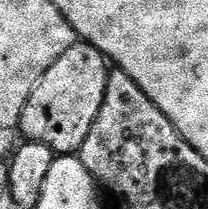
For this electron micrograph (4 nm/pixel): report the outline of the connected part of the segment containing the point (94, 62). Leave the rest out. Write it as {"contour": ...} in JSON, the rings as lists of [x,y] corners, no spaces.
{"contour":[[[78,42],[70,46],[70,50],[42,74],[38,86],[34,86],[34,94],[26,98],[20,115],[19,135],[24,135],[25,141],[42,142],[42,146],[50,146],[57,154],[79,153],[82,142],[90,135],[90,126],[94,126],[94,118],[98,118],[98,110],[102,110],[109,71],[108,57],[93,44]]]}

